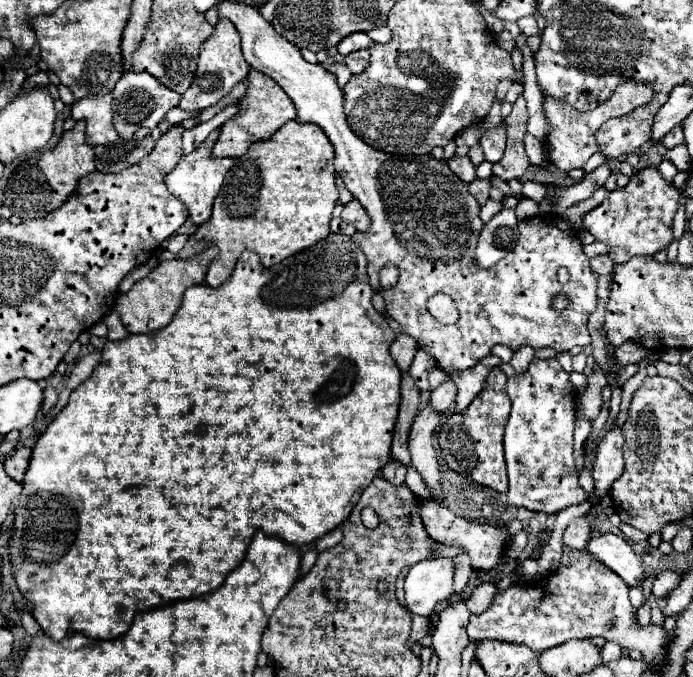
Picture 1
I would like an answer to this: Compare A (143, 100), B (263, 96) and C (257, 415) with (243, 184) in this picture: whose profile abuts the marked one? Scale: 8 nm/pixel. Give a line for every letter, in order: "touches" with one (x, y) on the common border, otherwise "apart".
A: apart
B: touches (266, 139)
C: touches (261, 262)

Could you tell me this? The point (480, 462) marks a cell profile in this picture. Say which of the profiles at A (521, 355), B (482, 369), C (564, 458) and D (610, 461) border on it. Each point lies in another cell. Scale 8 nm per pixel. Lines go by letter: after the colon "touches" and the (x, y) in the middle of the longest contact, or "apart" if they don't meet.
A: touches (503, 371)
B: touches (477, 394)
C: touches (504, 433)
D: apart

